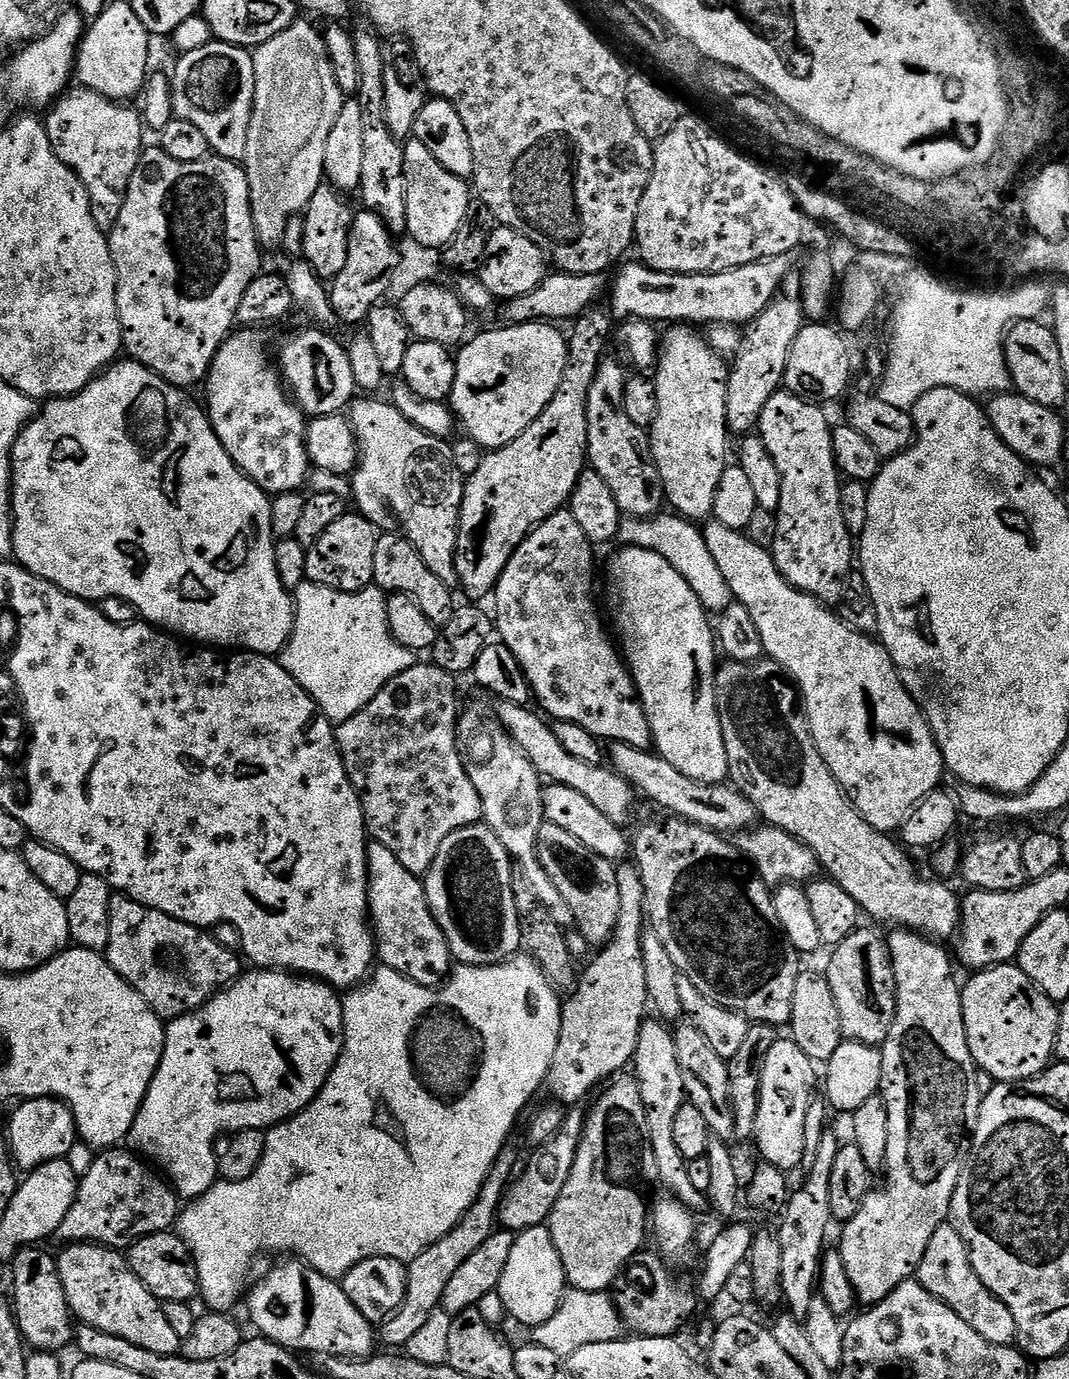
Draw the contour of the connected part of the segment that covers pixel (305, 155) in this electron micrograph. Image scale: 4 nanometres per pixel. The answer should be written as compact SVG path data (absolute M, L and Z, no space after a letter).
M298 18L290 27L282 30L282 34L274 34L270 42L262 42L252 52L256 93L242 167L250 186L254 230L264 250L276 248L283 242L288 223L303 213L310 198L314 198L314 190L325 183L326 138L330 138L330 130L346 99L338 86L338 78L334 78L334 66L330 62L324 32L304 19L308 18Z

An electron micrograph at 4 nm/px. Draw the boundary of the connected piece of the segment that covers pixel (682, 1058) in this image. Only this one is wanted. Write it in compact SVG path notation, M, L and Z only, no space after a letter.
M681 1023L674 1032L674 1047L678 1050L678 1066L682 1069L682 1086L687 1103L698 1106L710 1126L713 1137L725 1142L736 1134L736 1115L730 1102L730 1070L728 1061L710 1047L710 1042L693 1024Z

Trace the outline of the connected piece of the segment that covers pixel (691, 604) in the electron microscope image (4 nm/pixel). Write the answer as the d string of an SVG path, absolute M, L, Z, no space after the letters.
M627 546L619 550L608 568L612 620L650 722L655 751L670 766L682 770L686 778L707 784L725 783L728 759L720 711L716 709L718 648L714 643L713 621L690 582L662 554Z

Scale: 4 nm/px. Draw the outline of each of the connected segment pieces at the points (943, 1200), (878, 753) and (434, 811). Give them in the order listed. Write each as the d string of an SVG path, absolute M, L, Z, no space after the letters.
M892 930L887 933L888 949L892 955L894 966L894 980L896 982L896 1017L890 1026L890 1034L886 1042L880 1048L882 1054L882 1095L886 1114L890 1118L890 1142L886 1142L886 1158L884 1159L883 1175L884 1188L877 1187L868 1193L868 1197L862 1202L858 1214L850 1218L843 1225L844 1233L840 1236L838 1251L842 1262L846 1266L846 1274L850 1278L852 1288L856 1292L857 1301L864 1306L880 1304L900 1284L904 1284L917 1275L922 1254L926 1254L926 1246L930 1246L930 1238L934 1238L934 1230L938 1230L949 1219L952 1210L954 1190L958 1186L960 1176L964 1172L964 1166L968 1163L968 1154L972 1150L972 1132L978 1122L980 1113L980 1101L982 1099L981 1077L974 1058L970 1054L970 1042L966 1034L966 1026L962 1018L962 998L960 997L961 985L956 984L956 976L952 973L953 957L943 943L937 942L921 933L911 930Z
M715 518L709 519L703 525L702 531L706 538L706 546L710 550L711 556L714 557L714 563L718 565L718 571L722 573L722 578L726 578L726 586L730 586L733 601L746 606L746 610L750 610L750 618L754 618L754 626L758 626L758 634L762 637L764 656L769 660L778 662L792 677L799 695L802 697L802 711L808 718L808 725L812 731L814 742L818 746L826 766L832 771L834 778L840 783L840 787L843 788L844 795L851 800L860 812L860 817L870 826L874 826L874 830L892 834L903 828L906 818L916 809L916 804L922 802L922 798L926 798L926 794L935 792L941 787L940 779L946 776L946 769L944 767L944 756L940 753L940 747L934 738L932 727L929 726L922 709L917 706L916 699L909 694L906 686L900 681L898 670L884 645L880 643L879 639L851 628L847 619L841 618L833 609L833 613L828 609L831 607L825 601L817 600L815 596L806 594L794 587L778 570L771 551L758 546L758 542L754 542L744 532L730 530L730 526L722 526L722 522L718 522Z
M418 662L414 666L410 666L410 670L402 670L402 674L398 674L390 682L386 682L386 686L382 686L382 690L378 690L378 694L374 694L372 701L362 710L358 710L358 714L354 714L354 718L346 718L336 728L336 745L340 747L346 774L360 799L364 824L368 828L369 837L375 843L386 846L386 850L393 852L394 858L398 858L398 862L402 862L402 866L406 866L406 870L410 870L410 874L421 878L428 875L434 858L438 858L438 850L442 846L442 842L446 842L446 838L450 838L450 834L454 834L454 830L462 830L471 824L481 823L482 820L482 798L478 794L478 790L474 790L474 782L470 782L470 774L466 774L464 758L460 755L456 680L457 677L453 673L442 670L436 664Z

